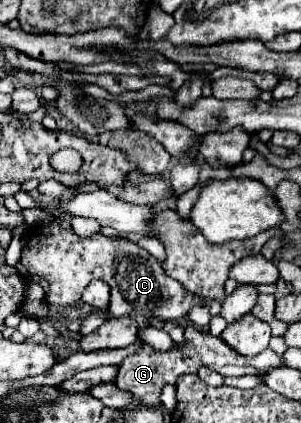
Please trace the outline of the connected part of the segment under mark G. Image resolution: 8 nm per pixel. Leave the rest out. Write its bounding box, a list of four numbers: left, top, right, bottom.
[117,327,281,407]

